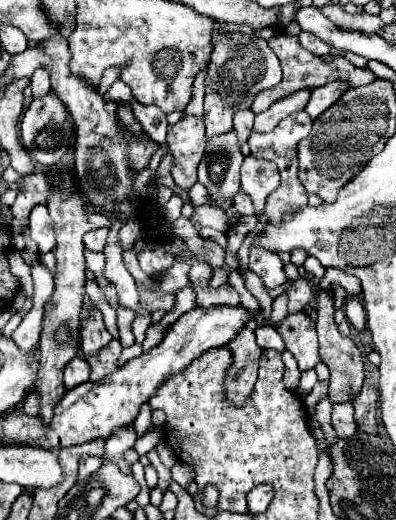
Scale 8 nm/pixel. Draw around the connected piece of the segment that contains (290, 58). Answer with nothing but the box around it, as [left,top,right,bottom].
[251,31,375,113]

